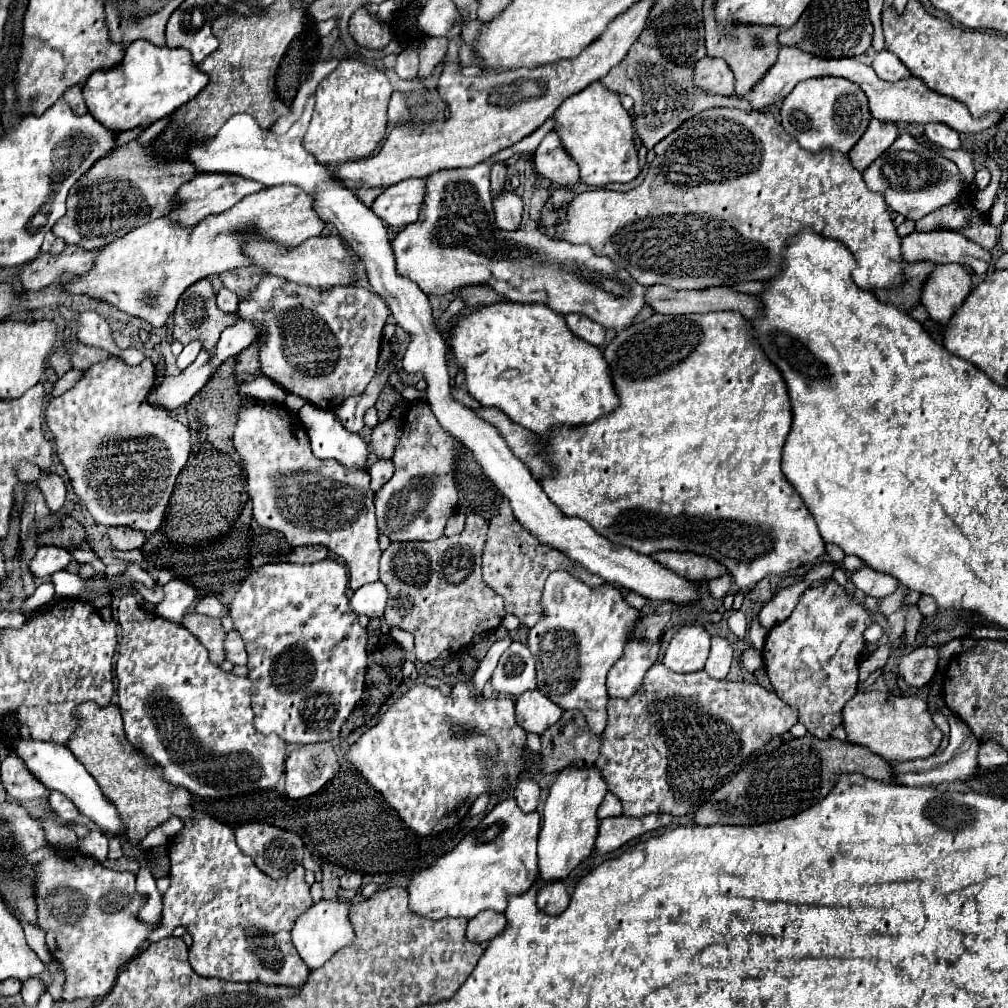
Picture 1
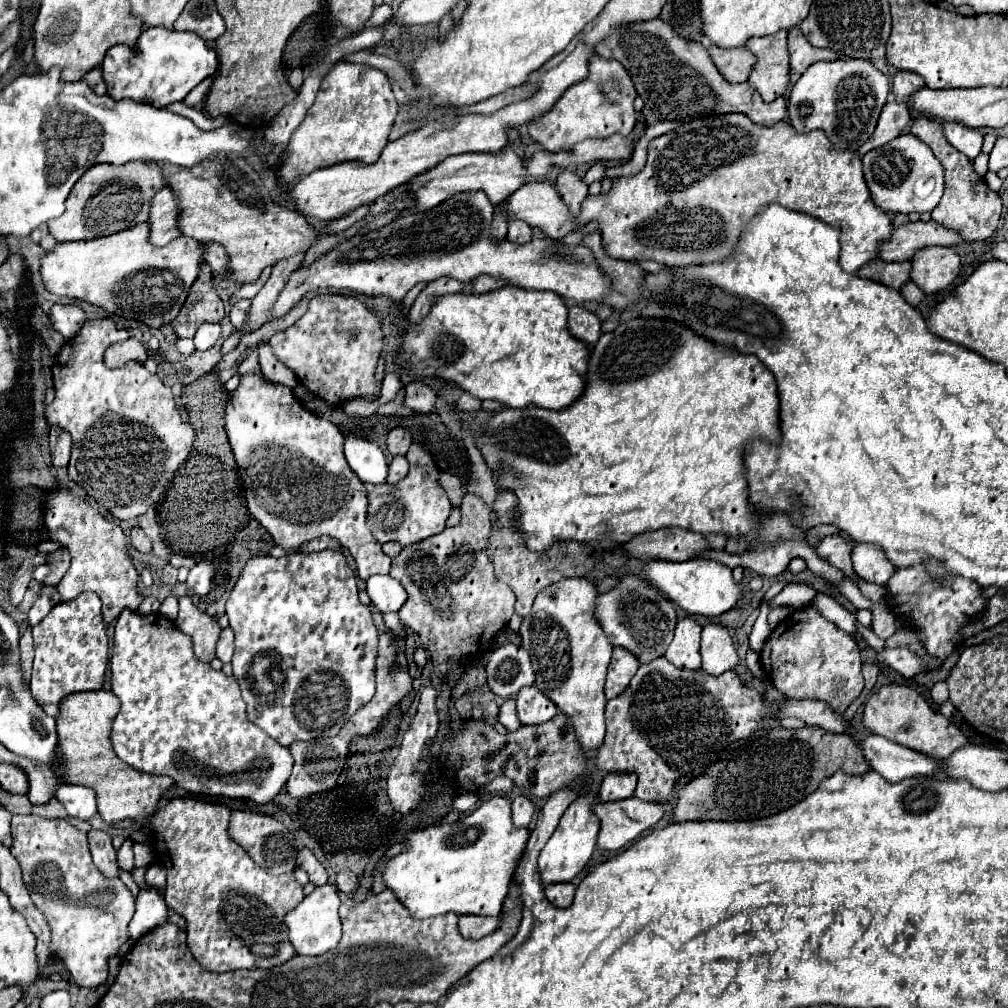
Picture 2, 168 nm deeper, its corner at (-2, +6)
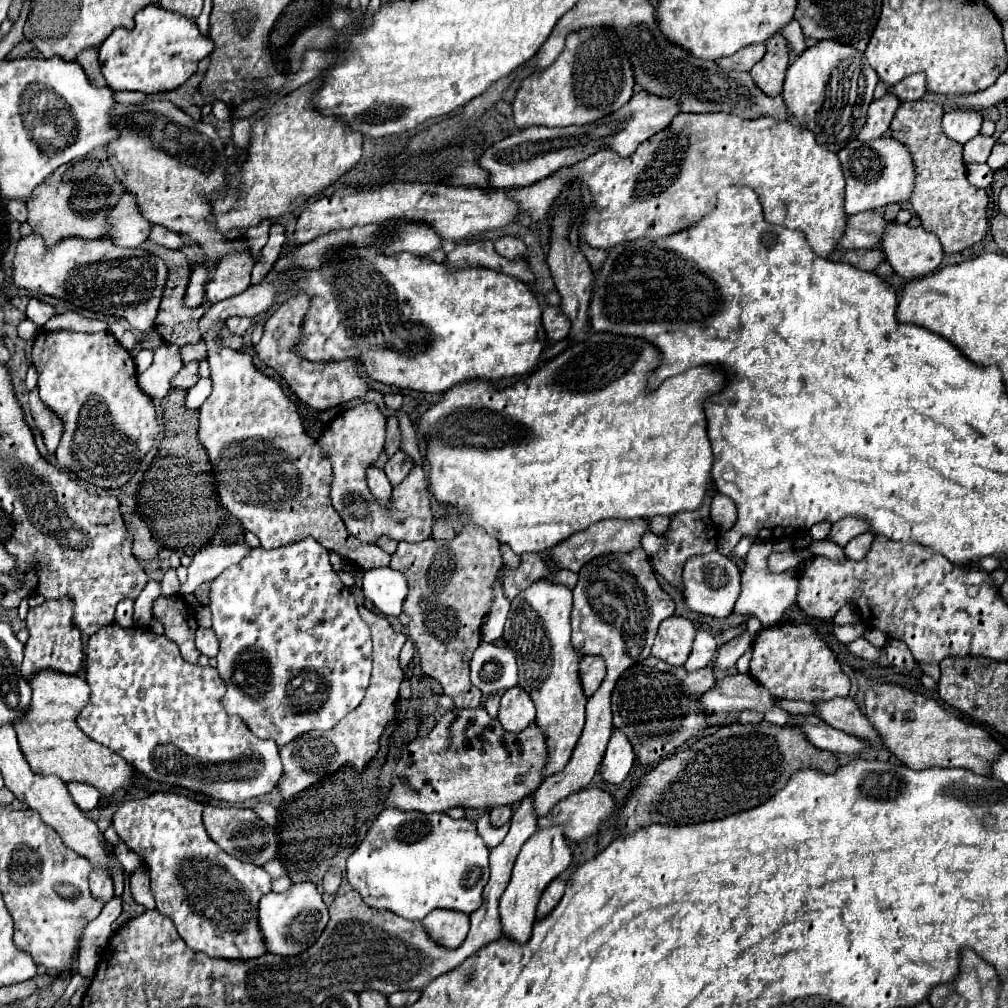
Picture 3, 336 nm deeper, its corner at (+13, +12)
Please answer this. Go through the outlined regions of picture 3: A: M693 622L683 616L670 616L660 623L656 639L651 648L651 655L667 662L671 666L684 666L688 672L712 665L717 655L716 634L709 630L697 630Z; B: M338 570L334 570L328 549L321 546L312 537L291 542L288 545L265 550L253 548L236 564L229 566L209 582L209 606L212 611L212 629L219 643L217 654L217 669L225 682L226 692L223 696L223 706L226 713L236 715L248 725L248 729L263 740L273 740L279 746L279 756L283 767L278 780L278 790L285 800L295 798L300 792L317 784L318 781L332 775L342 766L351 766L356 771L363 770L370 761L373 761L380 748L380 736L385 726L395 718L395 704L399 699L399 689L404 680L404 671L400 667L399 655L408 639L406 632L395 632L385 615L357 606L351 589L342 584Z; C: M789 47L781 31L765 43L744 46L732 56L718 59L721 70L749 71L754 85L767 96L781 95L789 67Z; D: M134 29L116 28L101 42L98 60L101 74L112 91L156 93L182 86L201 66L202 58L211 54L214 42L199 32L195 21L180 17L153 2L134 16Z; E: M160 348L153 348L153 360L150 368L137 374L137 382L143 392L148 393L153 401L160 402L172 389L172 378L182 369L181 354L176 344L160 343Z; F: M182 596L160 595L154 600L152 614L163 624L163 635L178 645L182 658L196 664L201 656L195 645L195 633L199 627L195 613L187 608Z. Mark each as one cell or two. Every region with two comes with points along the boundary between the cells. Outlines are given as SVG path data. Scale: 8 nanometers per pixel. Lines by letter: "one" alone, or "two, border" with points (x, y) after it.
A: two, border (696, 629), (691, 648), (683, 664)
B: two, border (358, 606), (372, 643), (372, 667), (363, 697), (334, 727), (304, 732), (279, 747)
C: two, border (765, 43), (763, 54), (748, 70)
D: one
E: one
F: one

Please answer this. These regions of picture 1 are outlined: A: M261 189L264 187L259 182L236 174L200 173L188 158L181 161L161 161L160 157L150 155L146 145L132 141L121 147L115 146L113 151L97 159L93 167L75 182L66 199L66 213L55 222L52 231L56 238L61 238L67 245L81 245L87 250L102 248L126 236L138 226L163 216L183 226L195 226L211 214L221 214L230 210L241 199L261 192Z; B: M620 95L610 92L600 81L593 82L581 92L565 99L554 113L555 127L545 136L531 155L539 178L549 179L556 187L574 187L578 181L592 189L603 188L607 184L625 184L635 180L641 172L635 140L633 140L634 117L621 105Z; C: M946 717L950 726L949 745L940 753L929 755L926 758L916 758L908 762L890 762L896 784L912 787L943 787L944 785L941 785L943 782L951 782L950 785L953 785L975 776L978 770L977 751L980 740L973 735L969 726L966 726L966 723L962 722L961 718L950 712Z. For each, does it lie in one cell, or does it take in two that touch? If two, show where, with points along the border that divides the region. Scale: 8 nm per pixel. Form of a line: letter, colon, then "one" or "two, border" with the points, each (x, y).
A: two, border (199, 173), (177, 191), (177, 197), (181, 204), (169, 216)
B: two, border (553, 129), (559, 135), (563, 148), (576, 164), (580, 180)
C: one

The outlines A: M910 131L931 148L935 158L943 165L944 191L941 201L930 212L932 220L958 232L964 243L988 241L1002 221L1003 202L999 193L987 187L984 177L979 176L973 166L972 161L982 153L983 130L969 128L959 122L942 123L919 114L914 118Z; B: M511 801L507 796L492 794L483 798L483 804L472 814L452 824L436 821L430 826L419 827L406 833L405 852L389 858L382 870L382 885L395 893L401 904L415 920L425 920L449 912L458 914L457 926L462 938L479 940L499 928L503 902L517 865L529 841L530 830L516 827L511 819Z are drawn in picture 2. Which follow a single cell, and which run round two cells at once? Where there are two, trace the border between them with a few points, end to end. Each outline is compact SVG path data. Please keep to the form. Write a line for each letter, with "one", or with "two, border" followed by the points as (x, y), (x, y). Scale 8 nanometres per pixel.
A: two, border (943, 123), (943, 134), (946, 140), (971, 161)
B: two, border (459, 915), (478, 914), (499, 917)

